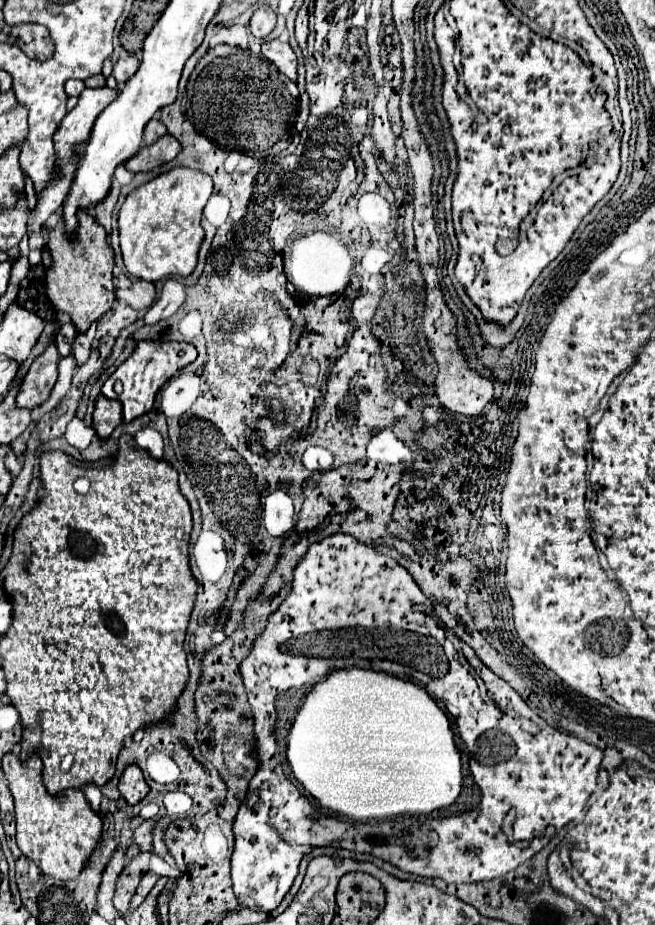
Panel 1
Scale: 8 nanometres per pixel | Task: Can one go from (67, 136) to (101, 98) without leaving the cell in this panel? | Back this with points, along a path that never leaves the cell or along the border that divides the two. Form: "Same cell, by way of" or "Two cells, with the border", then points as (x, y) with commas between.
Same cell, by way of (75, 134), (92, 101)

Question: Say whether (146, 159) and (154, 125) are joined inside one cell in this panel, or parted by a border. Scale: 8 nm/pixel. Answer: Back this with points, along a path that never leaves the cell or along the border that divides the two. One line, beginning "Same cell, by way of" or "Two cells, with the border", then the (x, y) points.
Two cells, with the border (143, 146), (150, 147), (150, 145), (154, 145), (154, 143), (156, 143), (156, 141), (158, 141), (160, 137), (164, 137), (164, 135), (167, 134)

